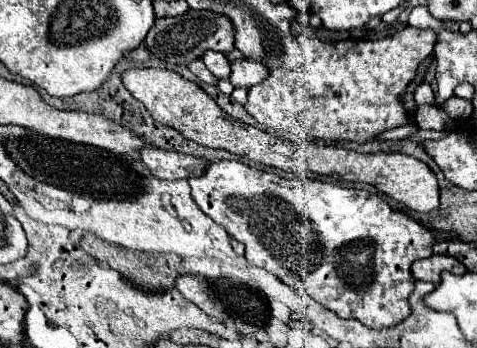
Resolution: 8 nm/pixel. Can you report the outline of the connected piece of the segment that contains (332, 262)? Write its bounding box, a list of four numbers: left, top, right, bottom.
[188,160,436,330]

